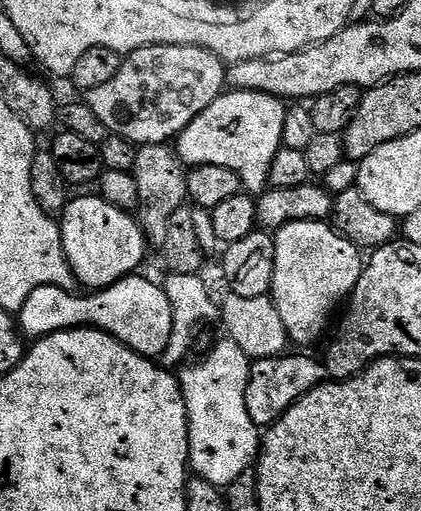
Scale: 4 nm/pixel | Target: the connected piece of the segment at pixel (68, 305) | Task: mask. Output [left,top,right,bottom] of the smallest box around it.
[17,274,173,359]

